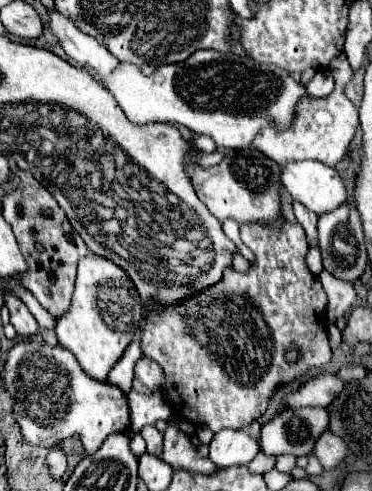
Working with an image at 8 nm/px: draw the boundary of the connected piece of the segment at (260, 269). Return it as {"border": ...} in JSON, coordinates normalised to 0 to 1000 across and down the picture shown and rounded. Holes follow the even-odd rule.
{"border":[[[766,452],[755,468],[739,468],[734,460],[696,460],[696,456],[680,456],[680,460],[648,460],[648,489],[664,505],[680,509],[685,517],[685,538],[669,546],[664,558],[648,558],[637,550],[605,550],[599,554],[599,570],[589,574],[589,582],[567,582],[567,591],[551,591],[546,599],[530,599],[524,607],[508,607],[503,615],[487,615],[481,623],[465,623],[465,627],[427,627],[417,623],[395,648],[390,648],[390,664],[379,672],[379,705],[384,705],[384,717],[395,729],[427,737],[427,745],[444,754],[444,790],[438,790],[438,802],[444,811],[460,819],[460,835],[465,835],[465,847],[476,851],[497,851],[530,868],[556,868],[562,876],[573,880],[589,880],[599,872],[653,872],[675,859],[691,859],[723,819],[728,819],[728,807],[734,798],[793,774],[798,766],[820,762],[825,754],[836,749],[863,749],[874,745],[884,733],[890,733],[890,709],[884,709],[884,697],[879,697],[879,676],[874,676],[874,619],[879,619],[879,603],[868,595],[868,582],[858,574],[852,562],[841,562],[825,542],[820,542],[820,517],[831,509],[831,493],[825,493],[825,481],[820,481],[820,468],[809,456],[782,456],[782,452]],[[772,705],[804,705],[804,717],[809,717],[809,733],[793,741],[793,745],[772,745],[772,737],[761,737],[761,713],[772,713]]]}

